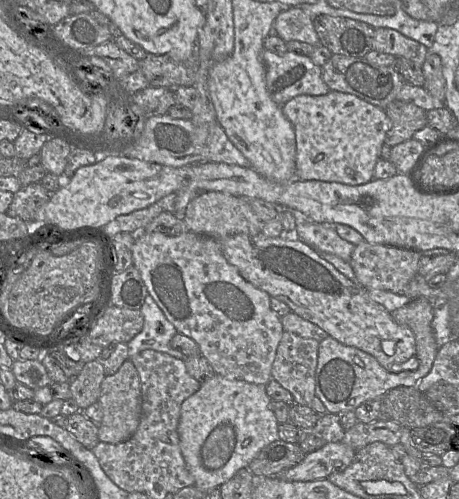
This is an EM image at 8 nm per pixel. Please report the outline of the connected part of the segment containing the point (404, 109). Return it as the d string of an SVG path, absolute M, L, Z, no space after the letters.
M394 100L385 108L391 128L385 136L385 145L394 147L403 143L428 125L427 112L411 102Z

